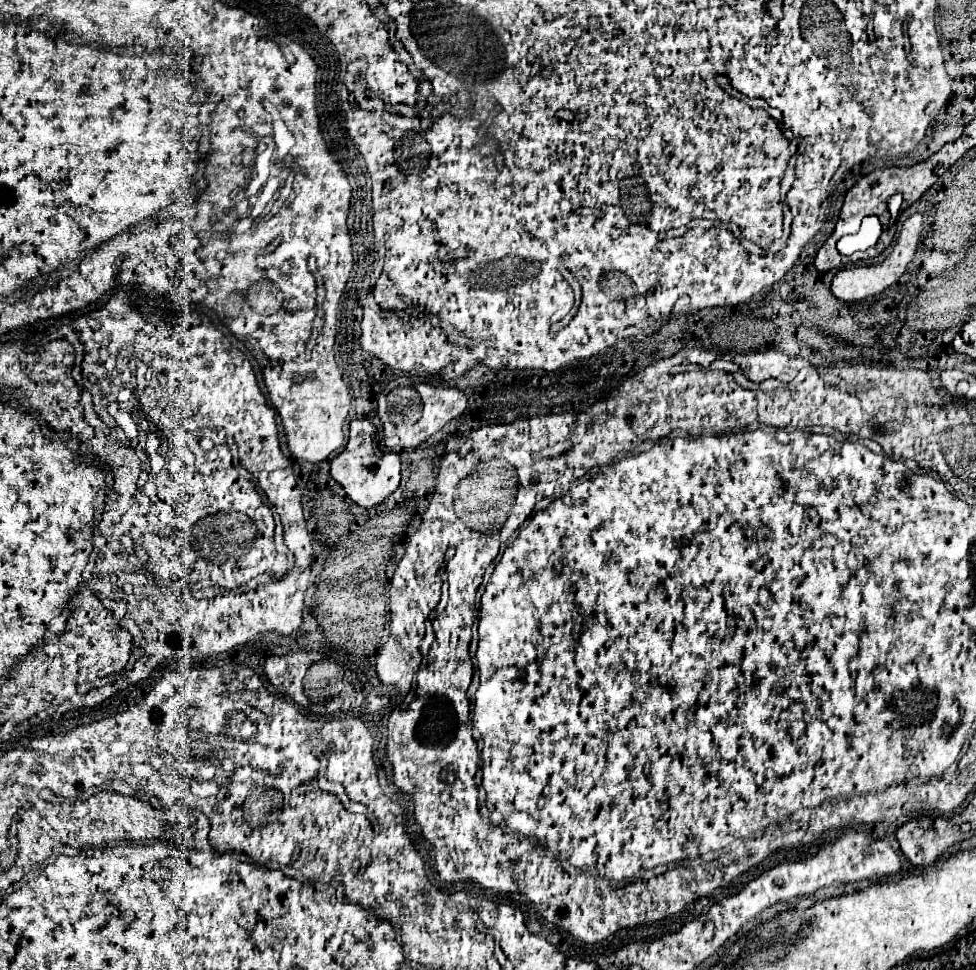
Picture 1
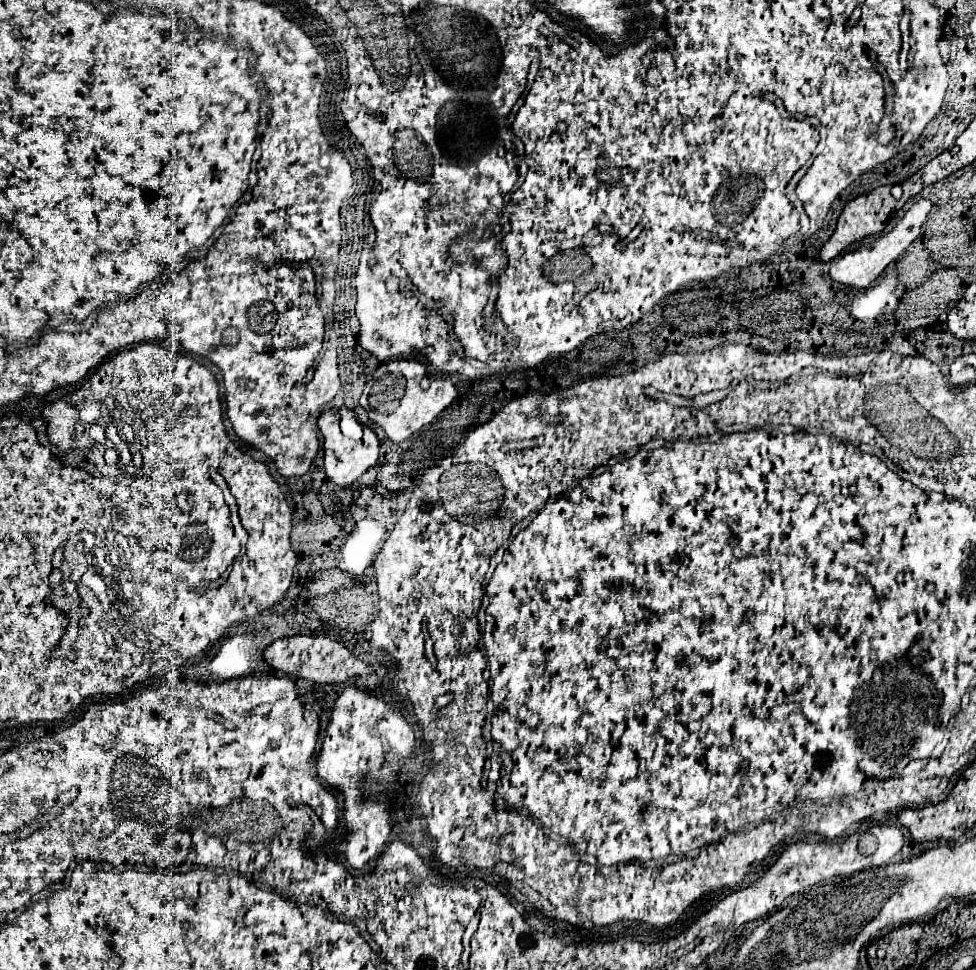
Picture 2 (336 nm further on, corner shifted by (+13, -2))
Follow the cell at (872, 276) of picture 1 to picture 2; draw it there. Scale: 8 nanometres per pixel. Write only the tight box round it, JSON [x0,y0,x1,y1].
[829,199,933,289]

